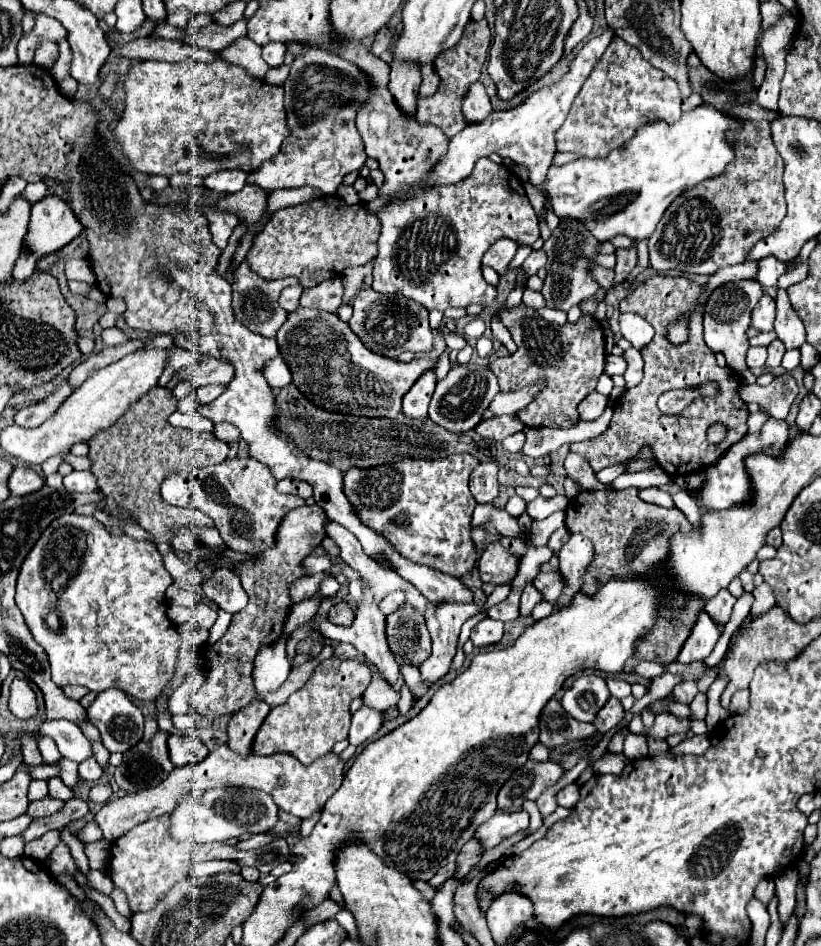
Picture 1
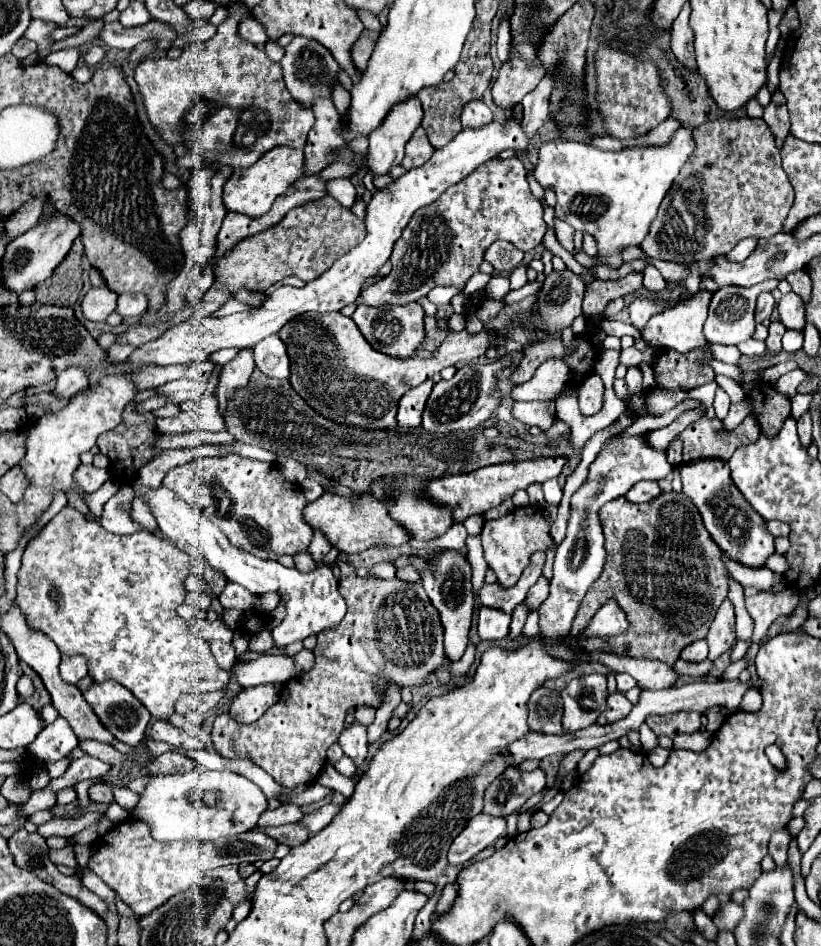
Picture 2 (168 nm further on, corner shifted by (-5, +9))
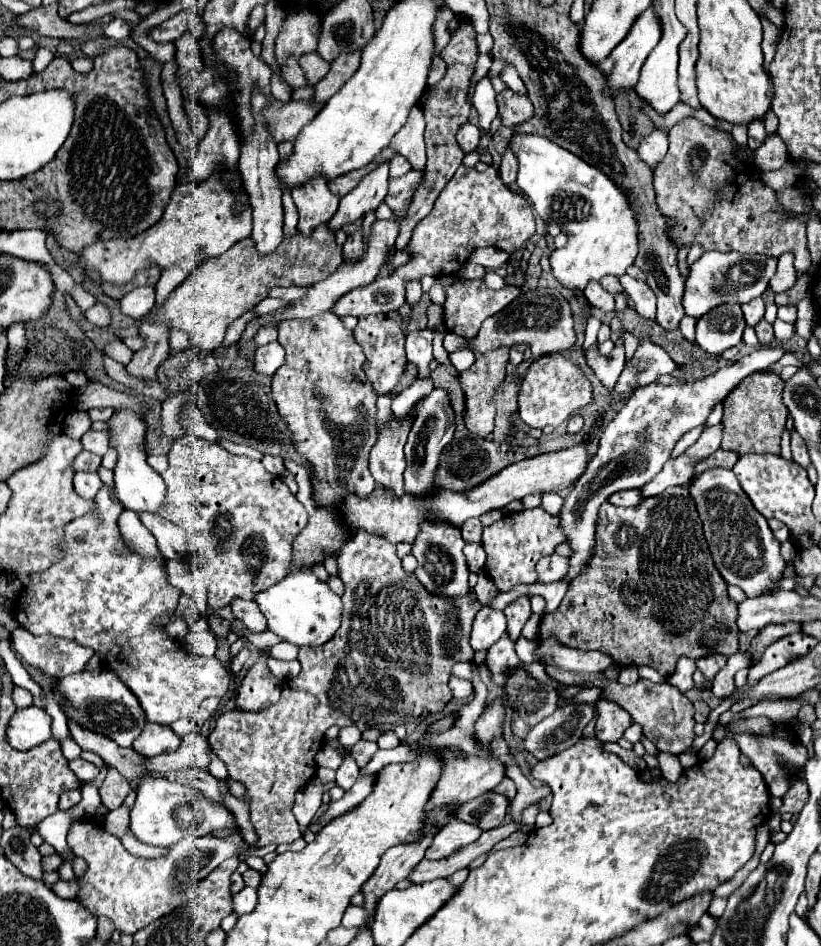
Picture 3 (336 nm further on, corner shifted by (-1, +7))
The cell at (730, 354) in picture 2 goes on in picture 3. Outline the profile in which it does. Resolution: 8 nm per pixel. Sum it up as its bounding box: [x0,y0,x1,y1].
[585,342,625,390]

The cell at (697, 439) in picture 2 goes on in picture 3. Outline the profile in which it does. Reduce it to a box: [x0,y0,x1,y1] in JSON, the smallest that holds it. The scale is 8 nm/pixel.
[695,450,737,474]

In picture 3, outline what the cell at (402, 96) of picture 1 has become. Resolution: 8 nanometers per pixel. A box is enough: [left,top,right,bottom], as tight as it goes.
[327,162,389,234]

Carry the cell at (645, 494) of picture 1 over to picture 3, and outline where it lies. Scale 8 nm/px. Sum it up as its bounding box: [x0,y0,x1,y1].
[611,490,639,506]

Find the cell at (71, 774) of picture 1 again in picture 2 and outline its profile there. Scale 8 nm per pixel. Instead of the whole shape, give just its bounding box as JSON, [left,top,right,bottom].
[27,718,77,762]

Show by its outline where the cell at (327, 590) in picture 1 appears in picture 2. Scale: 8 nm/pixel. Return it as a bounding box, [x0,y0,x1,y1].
[145,486,347,648]

